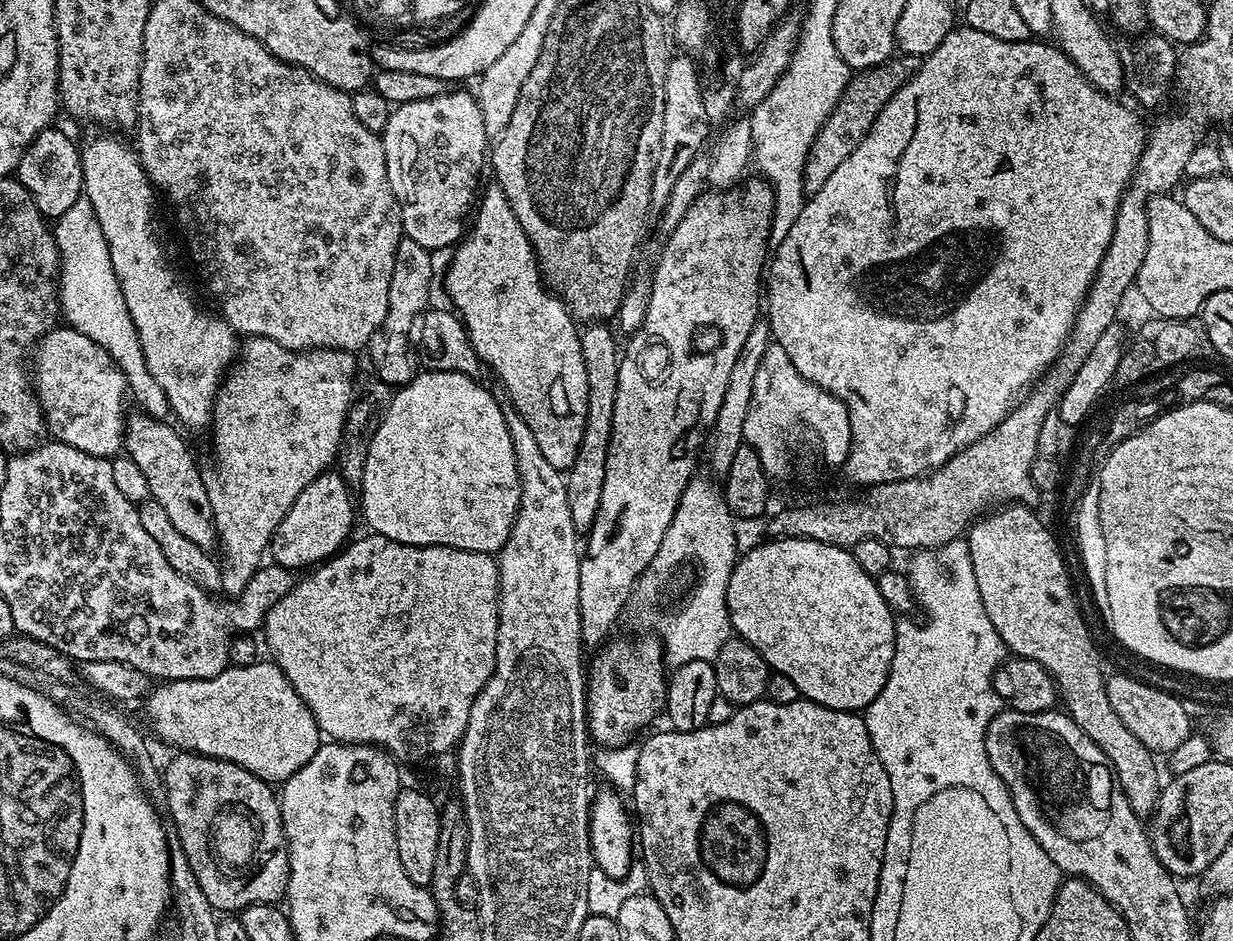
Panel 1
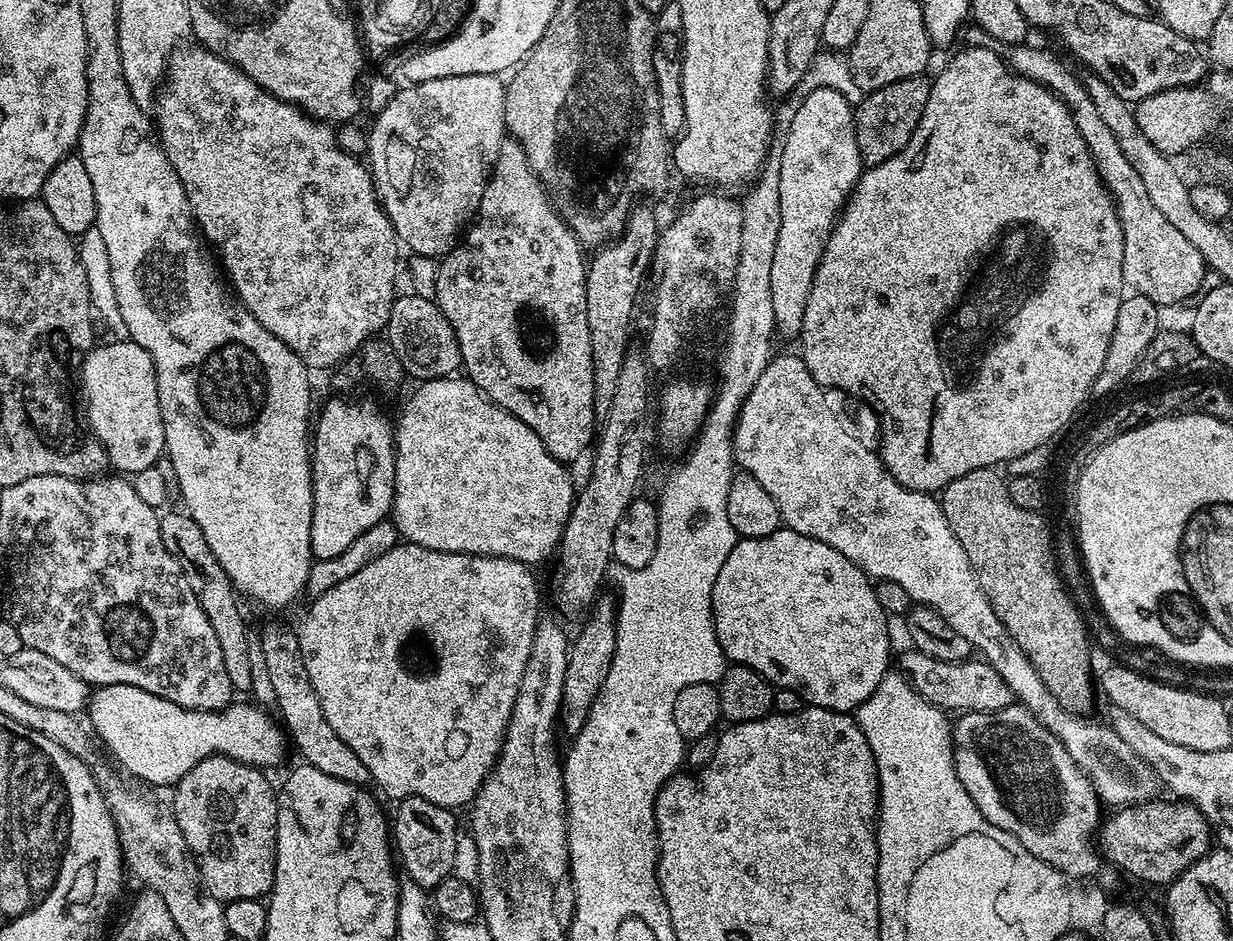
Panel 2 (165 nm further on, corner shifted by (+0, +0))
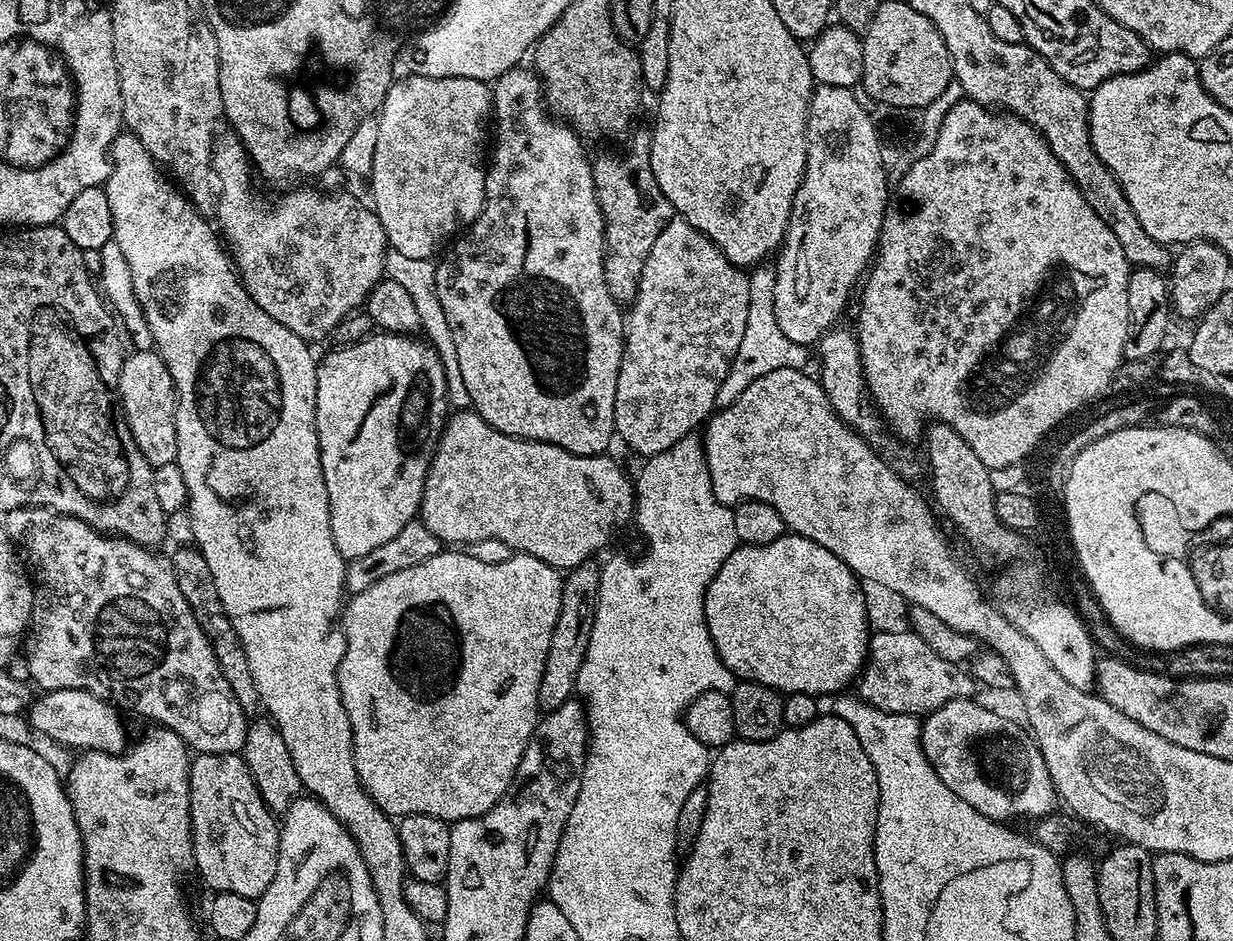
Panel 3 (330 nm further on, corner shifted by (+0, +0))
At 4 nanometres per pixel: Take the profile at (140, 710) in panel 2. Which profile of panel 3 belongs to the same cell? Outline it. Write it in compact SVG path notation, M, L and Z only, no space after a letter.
M63 688L37 695L27 709L26 717L36 733L44 738L49 736L56 744L80 748L76 750L120 754L125 751L129 740L124 733L124 724L116 712L119 712L117 705L92 692Z

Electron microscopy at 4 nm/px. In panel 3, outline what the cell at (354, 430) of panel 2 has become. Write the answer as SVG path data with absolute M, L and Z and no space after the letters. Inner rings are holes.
M373 334L373 335L370 335L370 336L368 336L368 337L367 337L367 338L366 338L366 339L364 339L364 340L359 340L359 342L357 342L357 344L349 344L349 345L347 345L347 346L340 346L340 347L337 347L337 349L338 349L338 350L337 350L337 352L332 352L332 353L330 353L330 354L329 354L329 356L328 356L328 357L326 357L326 358L325 358L325 360L323 360L323 359L321 359L321 360L320 360L320 361L319 361L319 363L317 363L317 365L316 365L316 429L317 429L317 430L318 430L318 446L319 446L319 447L320 447L320 461L321 461L321 462L322 462L322 474L323 474L323 475L324 475L324 481L325 481L325 482L326 482L326 498L327 498L327 499L328 499L328 501L329 501L329 502L330 502L330 530L331 530L331 531L332 531L332 537L333 537L333 538L334 538L334 546L338 546L338 550L339 550L339 551L340 551L340 552L341 552L341 553L342 553L342 554L343 554L343 555L344 555L344 559L345 559L345 561L350 561L350 560L353 560L353 559L354 559L354 558L362 558L362 554L370 554L370 550L375 550L375 549L377 549L377 547L378 547L378 546L383 546L383 545L385 545L385 543L386 543L386 542L390 542L390 538L394 538L394 534L398 534L398 530L402 530L402 526L406 526L406 522L410 522L410 521L411 521L411 520L414 520L414 519L417 519L417 516L418 516L418 513L419 513L419 510L420 510L420 503L421 503L421 502L422 502L422 500L423 500L423 494L424 494L424 487L425 487L425 486L426 486L426 484L427 484L427 478L428 478L428 468L429 468L429 467L431 467L431 465L432 465L432 457L433 457L433 456L435 456L435 454L436 454L436 448L437 448L437 445L438 445L438 444L439 444L439 442L440 442L440 436L441 436L441 435L443 435L443 433L444 433L444 427L445 427L445 425L446 425L446 424L447 424L447 423L448 423L448 418L449 418L449 415L450 415L450 405L449 405L449 402L448 402L448 379L447 379L447 378L446 378L446 370L445 370L445 369L444 369L444 361L443 361L443 360L441 360L441 358L440 358L440 353L439 353L439 352L437 352L437 351L436 351L436 349L435 349L435 347L433 347L433 345L432 345L432 344L431 344L431 343L428 343L428 342L423 342L423 343L424 343L424 344L419 344L419 342L418 342L418 341L416 341L416 338L413 338L413 337L412 337L412 336L411 336L411 335L408 335L408 334ZM403 416L404 416L404 424L405 424L405 426L406 426L406 427L408 427L408 428L409 428L409 430L410 430L410 431L412 431L412 432L420 432L420 437L418 437L418 438L417 438L417 440L416 440L416 441L414 441L414 442L413 442L413 444L412 444L412 456L411 456L411 454L410 454L410 453L408 453L408 452L407 452L407 450L406 450L406 449L404 449L404 440L403 440L403 438L402 438L402 437L400 437L400 419L402 419L402 418L403 418Z

